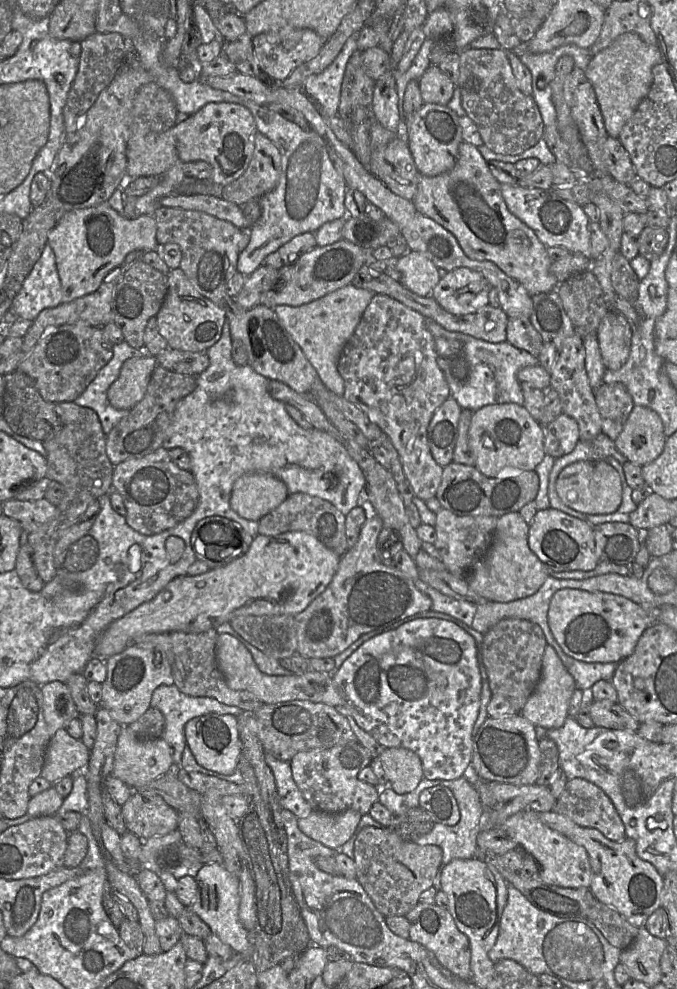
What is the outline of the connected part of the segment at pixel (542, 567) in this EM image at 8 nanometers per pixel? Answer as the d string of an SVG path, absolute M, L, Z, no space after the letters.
M511 512L498 519L493 541L472 568L467 582L489 602L509 602L535 594L549 575L549 567L529 547L529 525L519 512Z

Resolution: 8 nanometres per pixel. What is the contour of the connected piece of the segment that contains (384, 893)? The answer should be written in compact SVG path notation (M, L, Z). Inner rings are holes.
M366 827L354 843L353 860L356 866L356 879L386 918L406 916L418 903L420 895L433 887L443 852L436 845L418 845L405 841L390 828Z

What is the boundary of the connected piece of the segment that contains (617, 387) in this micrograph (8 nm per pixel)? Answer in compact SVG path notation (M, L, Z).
M603 382L595 389L595 399L602 418L602 433L615 441L635 406L633 398L622 383Z

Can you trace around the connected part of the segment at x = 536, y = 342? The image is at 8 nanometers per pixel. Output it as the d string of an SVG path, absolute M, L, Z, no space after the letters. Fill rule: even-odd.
M508 317L507 340L518 349L525 350L538 357L544 341L529 318Z

